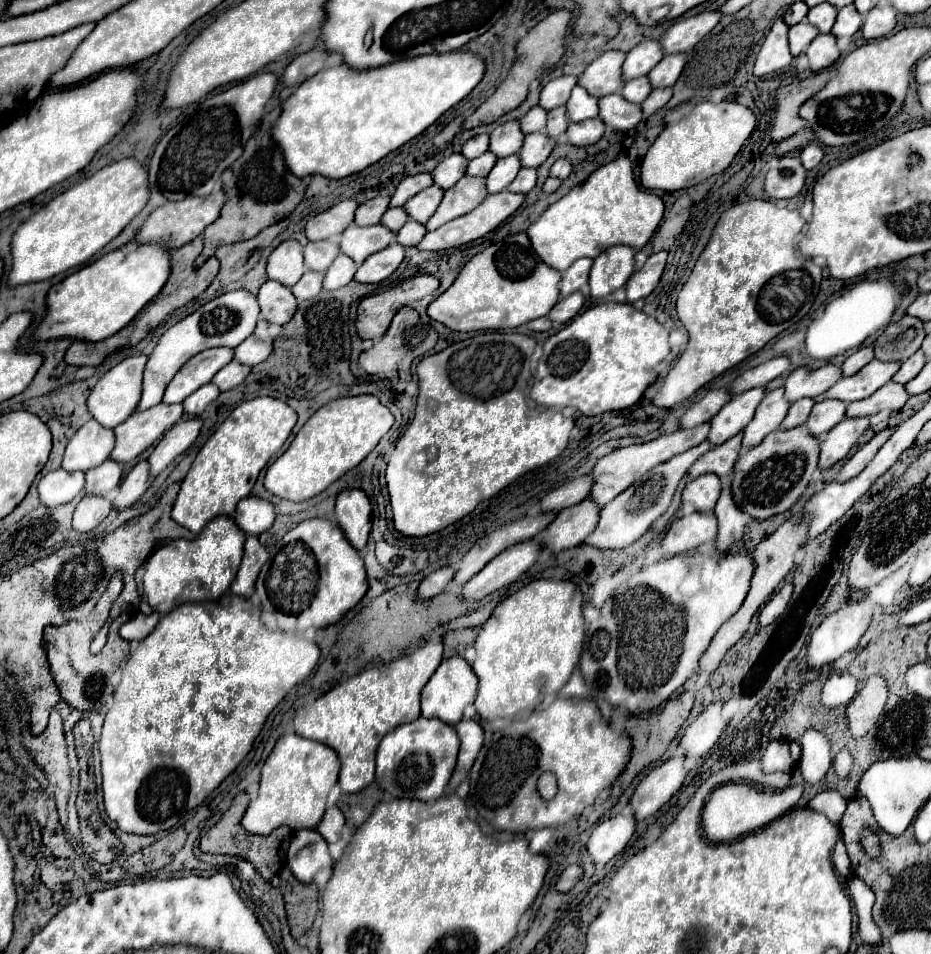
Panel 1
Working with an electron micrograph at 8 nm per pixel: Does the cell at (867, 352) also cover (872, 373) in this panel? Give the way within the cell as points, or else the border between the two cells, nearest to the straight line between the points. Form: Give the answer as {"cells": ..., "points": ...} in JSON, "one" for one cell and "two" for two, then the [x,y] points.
{"cells":"two","points":[[843,376],[849,377],[854,375],[854,373],[860,372],[860,369],[863,369],[875,358]]}

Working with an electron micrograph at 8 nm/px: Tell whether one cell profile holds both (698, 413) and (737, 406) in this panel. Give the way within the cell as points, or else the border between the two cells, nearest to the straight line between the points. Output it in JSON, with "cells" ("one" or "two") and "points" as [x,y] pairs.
{"cells":"two","points":[[710,422],[712,417],[715,417],[718,411],[733,396]]}

